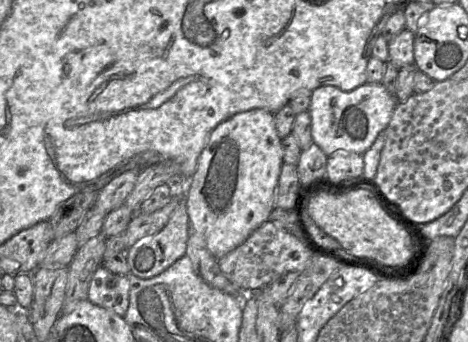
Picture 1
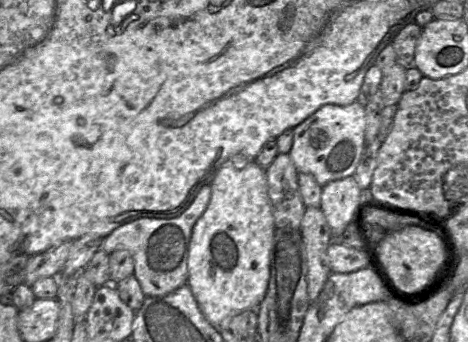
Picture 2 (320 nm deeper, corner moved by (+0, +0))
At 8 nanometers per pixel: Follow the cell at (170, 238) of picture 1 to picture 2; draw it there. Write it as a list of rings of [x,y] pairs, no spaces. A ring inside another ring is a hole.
[[[203,185],[191,204],[173,218],[142,217],[123,224],[106,236],[100,250],[112,253],[127,250],[134,259],[134,276],[145,296],[164,296],[187,283],[188,252],[193,227],[206,210],[211,197],[211,186]]]

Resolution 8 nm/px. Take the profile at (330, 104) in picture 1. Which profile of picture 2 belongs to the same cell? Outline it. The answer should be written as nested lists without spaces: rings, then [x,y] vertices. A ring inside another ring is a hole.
[[[355,101],[347,106],[326,104],[293,128],[293,146],[288,153],[299,173],[312,175],[322,187],[327,183],[353,176],[365,148],[365,106]]]

